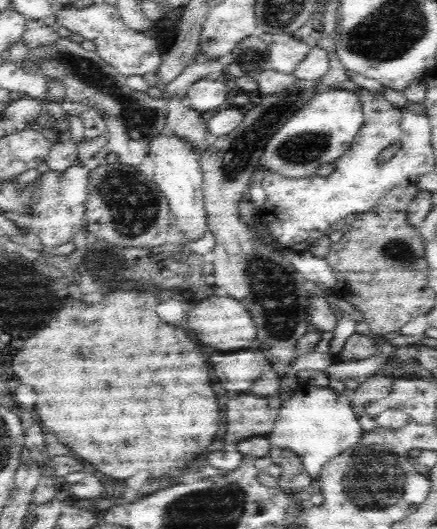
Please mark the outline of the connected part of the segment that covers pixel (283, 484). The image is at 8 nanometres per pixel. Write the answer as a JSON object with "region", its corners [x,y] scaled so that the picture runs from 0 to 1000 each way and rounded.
{"region":[[[645,851],[638,881],[645,885],[645,892],[634,905],[634,917],[643,930],[664,941],[677,924],[696,924],[696,921],[712,917],[714,905],[696,892],[691,871],[673,854],[659,856],[659,851]]]}

